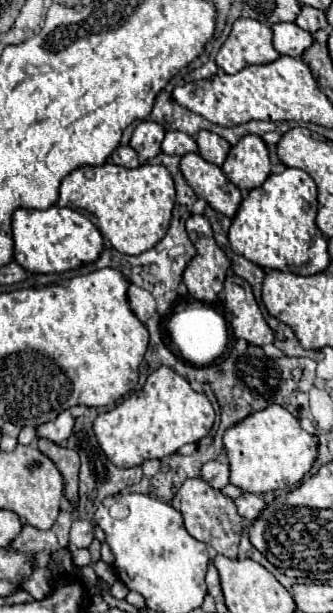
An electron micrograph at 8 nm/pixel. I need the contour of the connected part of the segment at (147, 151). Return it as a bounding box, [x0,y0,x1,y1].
[130,120,166,164]

